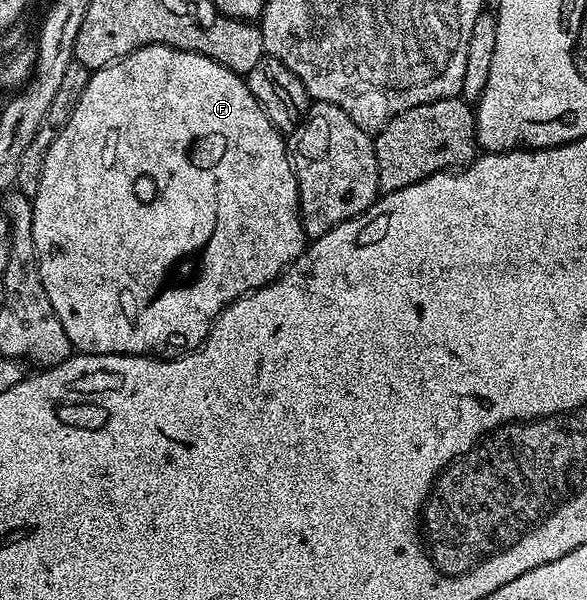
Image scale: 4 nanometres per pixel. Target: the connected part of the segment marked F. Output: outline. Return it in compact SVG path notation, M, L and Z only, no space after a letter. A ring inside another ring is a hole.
M149 45L137 49L133 54L119 59L115 63L103 67L94 72L85 85L85 93L77 101L73 113L66 123L59 128L59 136L49 145L49 153L45 153L45 161L41 169L41 189L37 189L37 197L31 204L33 209L33 241L37 245L37 257L39 258L39 272L41 273L41 285L45 285L45 293L49 293L49 305L57 313L61 325L65 325L65 333L69 337L72 348L76 352L85 355L150 355L152 357L178 357L184 353L190 353L202 347L216 317L225 310L230 303L235 303L242 295L250 295L258 287L265 287L282 275L288 267L298 260L305 250L305 236L303 234L303 223L299 220L299 186L295 169L291 165L289 154L289 143L284 132L278 131L269 121L269 117L261 109L261 105L253 97L253 93L247 87L247 80L242 75L233 73L225 65L213 61L204 55L198 55L192 51L178 51L175 47L162 47Z

